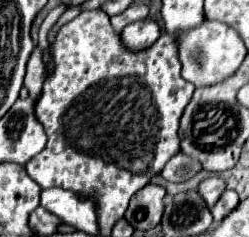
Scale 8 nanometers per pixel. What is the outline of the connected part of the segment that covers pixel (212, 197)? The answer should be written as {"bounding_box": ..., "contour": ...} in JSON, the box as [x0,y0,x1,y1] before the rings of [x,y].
{"bounding_box":[198,177,226,207],"contour":[[[210,177],[210,179],[202,181],[200,187],[198,187],[198,191],[206,199],[208,207],[212,207],[220,199],[220,195],[224,193],[224,189],[226,189],[226,183],[222,179],[218,179],[218,177]]]}

